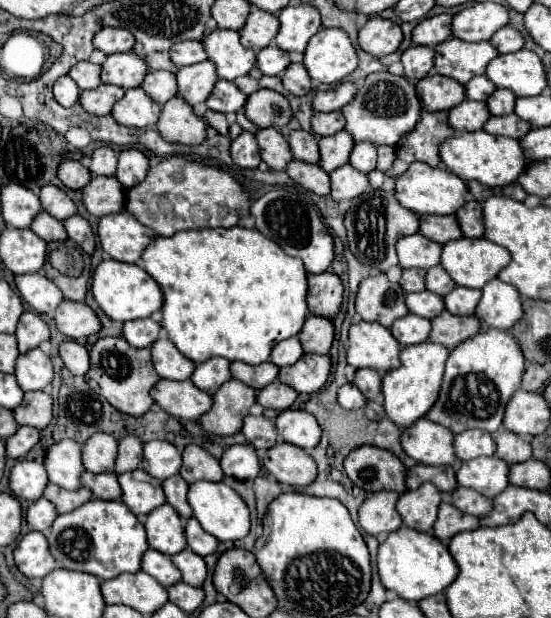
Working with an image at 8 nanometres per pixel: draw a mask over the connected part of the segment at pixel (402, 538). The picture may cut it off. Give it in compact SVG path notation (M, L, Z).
M408 526L398 528L388 534L388 538L378 546L378 574L384 588L394 590L404 600L422 600L426 596L442 592L450 586L458 574L456 562L452 560L448 548L426 532L414 532Z

